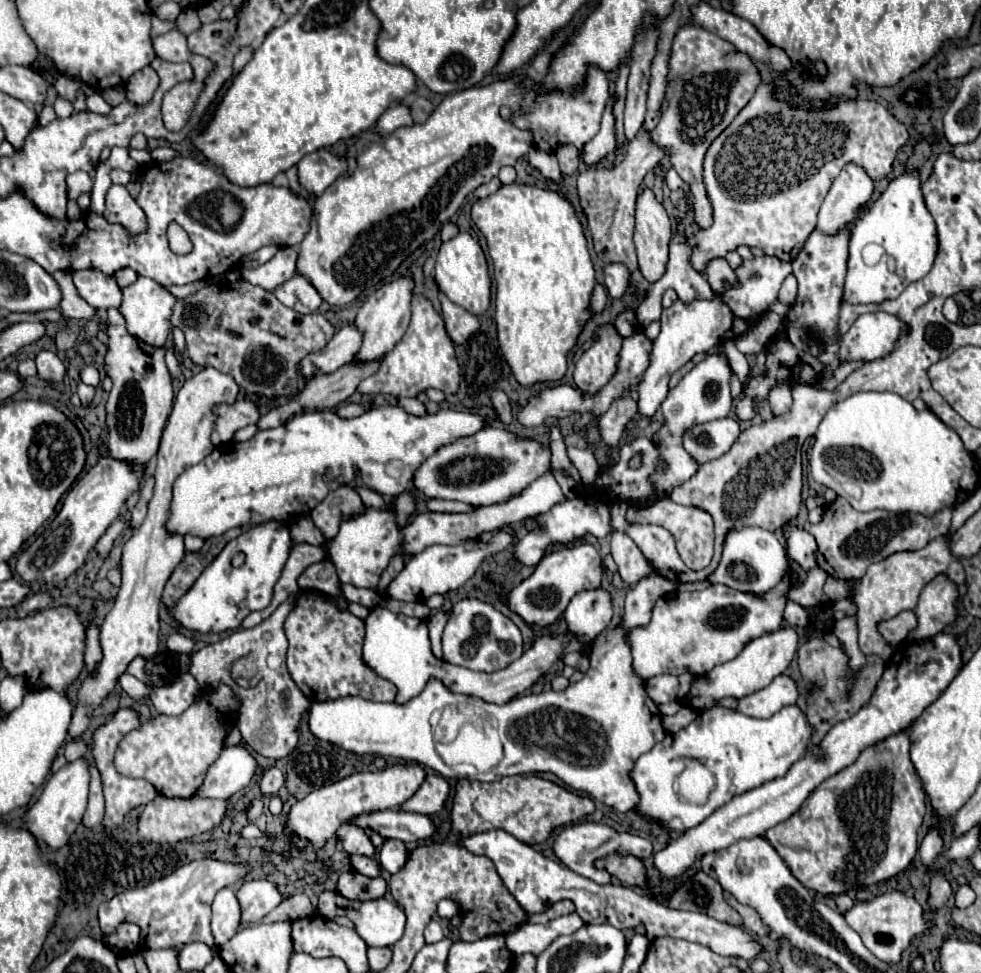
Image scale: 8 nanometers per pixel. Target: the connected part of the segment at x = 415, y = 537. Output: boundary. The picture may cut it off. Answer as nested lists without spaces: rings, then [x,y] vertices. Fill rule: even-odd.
[[[544,474],[544,478],[538,478],[536,482],[532,482],[520,496],[510,498],[508,502],[502,502],[496,506],[480,506],[468,514],[440,514],[440,512],[416,514],[416,518],[412,518],[408,526],[404,526],[404,554],[416,554],[434,544],[464,544],[464,542],[476,540],[482,532],[500,530],[506,524],[514,524],[514,522],[544,514],[560,502],[562,502],[562,490],[556,478],[552,474]]]

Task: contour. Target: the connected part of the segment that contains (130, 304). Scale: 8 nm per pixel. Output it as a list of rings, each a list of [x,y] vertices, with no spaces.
[[[138,276],[134,284],[122,288],[122,294],[124,294],[124,300],[122,300],[120,312],[126,318],[128,332],[144,342],[152,342],[152,346],[164,346],[172,330],[170,316],[172,316],[172,306],[176,304],[176,298],[162,284],[144,276]]]

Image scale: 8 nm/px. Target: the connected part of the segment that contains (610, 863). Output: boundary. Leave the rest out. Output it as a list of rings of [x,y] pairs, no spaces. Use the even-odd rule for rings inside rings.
[[[612,854],[612,856],[604,858],[602,866],[626,886],[642,886],[642,888],[648,886],[648,882],[646,882],[646,866],[644,866],[642,860],[638,860],[634,856]]]

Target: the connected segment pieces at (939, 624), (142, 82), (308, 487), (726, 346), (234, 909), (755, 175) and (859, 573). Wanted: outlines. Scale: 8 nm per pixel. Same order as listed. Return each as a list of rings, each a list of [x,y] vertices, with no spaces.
[[[946,576],[934,578],[918,598],[914,614],[918,618],[918,626],[910,630],[908,640],[924,640],[942,632],[956,618],[956,600],[958,590]]]
[[[146,66],[146,68],[138,70],[136,74],[132,74],[132,78],[128,78],[126,96],[130,102],[146,104],[152,98],[158,84],[160,84],[160,78],[158,78],[156,70],[152,66]]]
[[[378,406],[366,410],[356,418],[340,418],[332,410],[316,410],[296,414],[288,422],[272,430],[260,430],[248,442],[230,442],[216,448],[200,464],[184,470],[182,476],[174,482],[174,498],[168,518],[168,530],[178,534],[196,534],[200,538],[220,536],[234,526],[250,528],[268,520],[290,520],[294,514],[308,514],[318,506],[330,490],[336,490],[342,484],[352,482],[352,468],[356,466],[364,478],[364,484],[376,490],[382,496],[398,496],[404,492],[414,478],[418,466],[430,458],[442,446],[448,446],[460,438],[476,434],[480,428],[488,426],[490,418],[460,412],[452,408],[442,408],[434,414],[426,412],[424,416],[408,414],[400,406]]]
[[[726,340],[722,344],[723,352],[728,356],[732,371],[741,382],[750,375],[750,367],[744,354],[735,346],[734,340]]]
[[[222,888],[212,902],[212,936],[216,946],[228,942],[240,928],[240,906],[230,888]]]
[[[764,82],[756,88],[752,100],[738,112],[732,124],[710,144],[704,158],[704,184],[714,208],[714,224],[696,232],[692,242],[692,264],[704,272],[706,262],[716,256],[726,256],[728,250],[746,244],[768,256],[792,262],[802,250],[810,232],[816,228],[818,208],[830,190],[832,180],[844,168],[844,162],[864,166],[872,180],[880,180],[892,170],[898,148],[908,142],[908,132],[882,104],[874,100],[838,100],[832,106],[802,110],[776,96],[776,84]]]
[[[836,498],[836,502],[826,506],[822,522],[806,522],[804,528],[816,538],[818,566],[834,578],[850,580],[862,578],[870,564],[888,558],[888,554],[900,550],[920,550],[930,540],[948,534],[950,518],[952,510],[942,510],[932,518],[924,518],[922,514],[892,514],[886,510],[856,512],[844,498]]]

